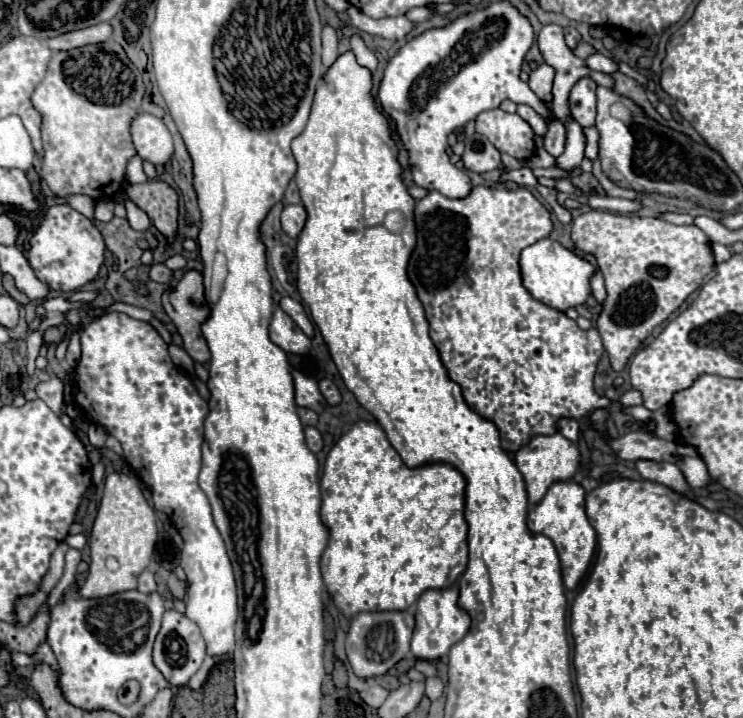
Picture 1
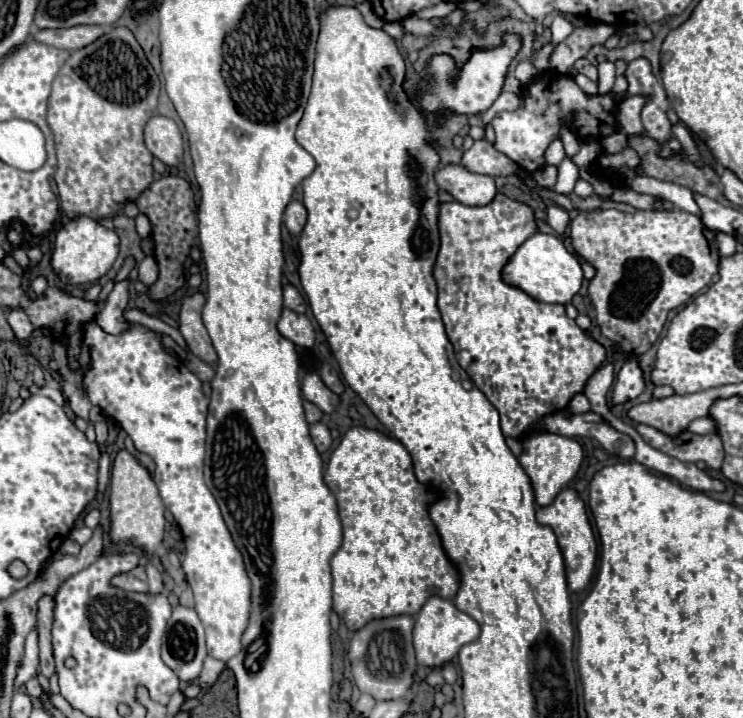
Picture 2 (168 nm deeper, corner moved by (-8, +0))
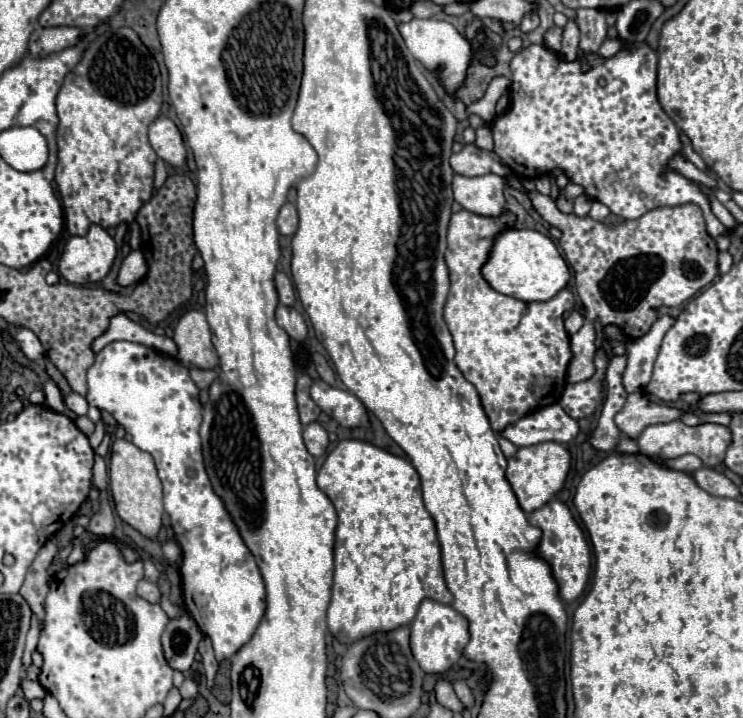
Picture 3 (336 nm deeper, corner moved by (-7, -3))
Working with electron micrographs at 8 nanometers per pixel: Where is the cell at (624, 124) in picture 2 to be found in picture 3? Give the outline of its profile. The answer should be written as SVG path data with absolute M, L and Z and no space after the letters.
M677 153L677 155L671 157L671 161L669 161L669 169L681 173L683 177L687 177L687 179L691 179L691 181L699 181L699 183L707 185L709 189L715 189L715 181L713 181L707 173L699 171L699 169L697 169L687 157L683 157L681 153Z

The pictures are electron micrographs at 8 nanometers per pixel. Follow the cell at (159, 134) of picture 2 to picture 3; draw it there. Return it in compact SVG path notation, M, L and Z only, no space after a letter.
M159 115L149 125L149 143L151 143L153 151L157 153L157 157L163 159L167 165L177 167L177 165L185 163L187 151L185 151L181 131L169 117Z

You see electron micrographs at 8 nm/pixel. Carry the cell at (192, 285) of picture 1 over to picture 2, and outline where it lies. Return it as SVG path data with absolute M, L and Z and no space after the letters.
M194 294L184 300L182 310L180 310L180 334L186 340L188 350L198 356L200 360L214 364L216 362L216 352L212 348L212 340L202 324L202 308L204 308L204 294Z

